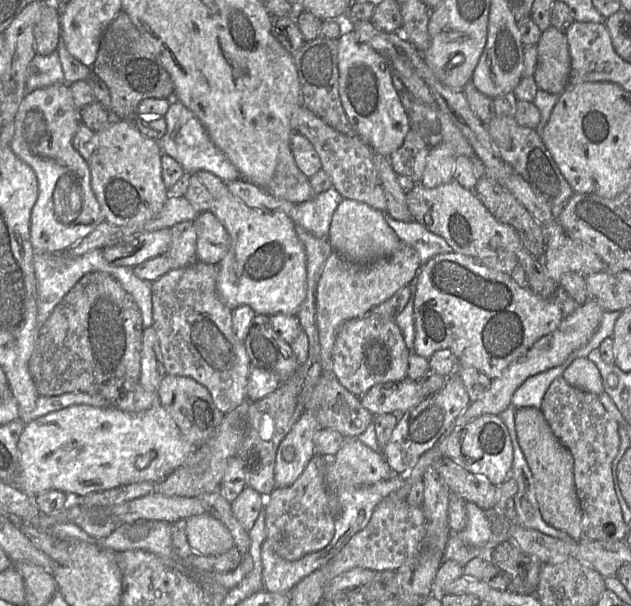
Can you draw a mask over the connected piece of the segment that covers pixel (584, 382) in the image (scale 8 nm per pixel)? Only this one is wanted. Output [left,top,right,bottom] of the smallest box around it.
[562,357,604,396]

